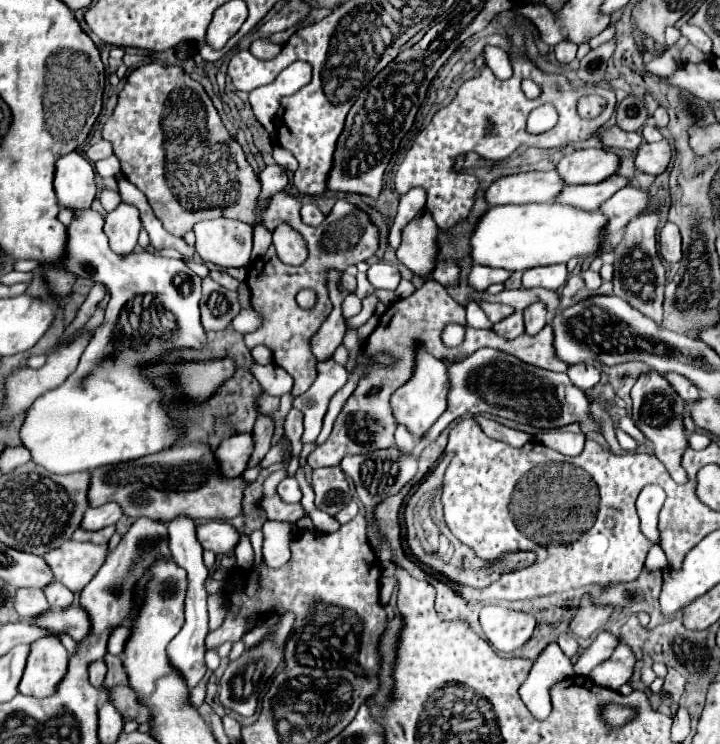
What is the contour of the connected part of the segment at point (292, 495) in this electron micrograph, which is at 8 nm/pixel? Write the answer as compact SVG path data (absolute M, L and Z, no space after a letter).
M286 477L280 485L278 485L278 495L286 501L286 503L298 503L302 499L302 493L298 489L298 483L294 477Z

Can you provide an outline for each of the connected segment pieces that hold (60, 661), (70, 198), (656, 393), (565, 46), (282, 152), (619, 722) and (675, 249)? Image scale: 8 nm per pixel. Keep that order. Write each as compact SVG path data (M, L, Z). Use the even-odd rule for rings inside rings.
M56 635L40 637L30 645L28 663L18 691L34 697L48 697L68 669L68 651Z
M72 151L60 161L56 161L56 175L54 175L54 191L58 197L60 209L80 211L90 209L96 197L96 171L80 153Z
M650 369L650 371L642 373L638 377L636 385L632 387L632 401L634 401L632 419L634 419L636 427L652 441L654 453L664 463L670 477L680 485L686 483L688 475L680 465L680 459L682 459L684 451L688 449L688 437L686 437L686 429L684 429L684 399L680 399L680 395L672 389L672 385L666 381L664 375Z
M570 41L558 43L558 45L554 47L554 51L556 51L556 59L558 59L560 65L568 65L568 63L576 57L576 45L570 43Z
M275 145L273 148L273 158L275 162L284 167L287 170L296 170L298 168L298 162L296 158L280 145Z
M610 704L604 707L602 717L604 719L604 725L608 725L608 727L622 727L622 725L626 725L634 715L635 712L631 708Z
M666 223L660 231L660 253L668 263L676 263L682 257L682 249L680 249L680 231L676 229L674 223Z

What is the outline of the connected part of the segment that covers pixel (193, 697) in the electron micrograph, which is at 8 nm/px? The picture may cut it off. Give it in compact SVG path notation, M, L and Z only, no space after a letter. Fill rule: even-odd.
M208 669L202 680L190 691L190 703L196 708L201 706L205 700L206 684L212 674L213 672Z

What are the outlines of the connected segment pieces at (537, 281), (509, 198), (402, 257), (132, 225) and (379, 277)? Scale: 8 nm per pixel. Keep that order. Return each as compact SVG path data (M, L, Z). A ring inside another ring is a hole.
M548 265L548 267L534 267L524 271L522 287L540 287L540 285L564 285L568 279L566 265Z
M528 171L514 173L496 179L486 191L484 199L488 205L506 205L506 203L546 203L552 201L564 181L556 171Z
M428 209L420 211L402 231L398 260L412 273L426 275L434 269L436 257L436 223Z
M120 203L112 213L106 215L104 233L110 239L110 247L116 253L132 253L138 243L138 231L142 223L134 205Z
M380 261L376 265L370 265L368 269L368 281L376 287L376 289L396 289L396 285L400 283L400 273L396 265L390 265L386 261Z

